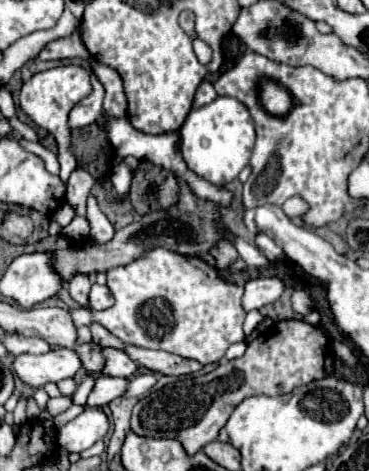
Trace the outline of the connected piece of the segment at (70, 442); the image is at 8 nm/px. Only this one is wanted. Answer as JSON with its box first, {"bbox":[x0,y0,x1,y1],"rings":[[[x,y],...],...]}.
{"bbox":[57,407,109,453],"rings":[[[87,407],[79,417],[57,429],[57,445],[69,453],[81,453],[109,431],[107,415],[97,407]]]}

